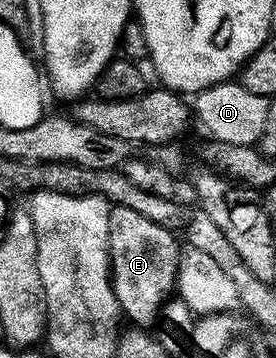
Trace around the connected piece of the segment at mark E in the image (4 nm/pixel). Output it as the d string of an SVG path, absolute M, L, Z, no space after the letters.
M120 206L114 207L109 214L109 262L111 265L111 283L115 296L121 307L124 319L129 319L130 325L152 329L156 325L161 307L170 299L177 283L177 267L179 245L170 229L155 226L151 218L143 218L143 214L135 214L135 210L127 210Z

